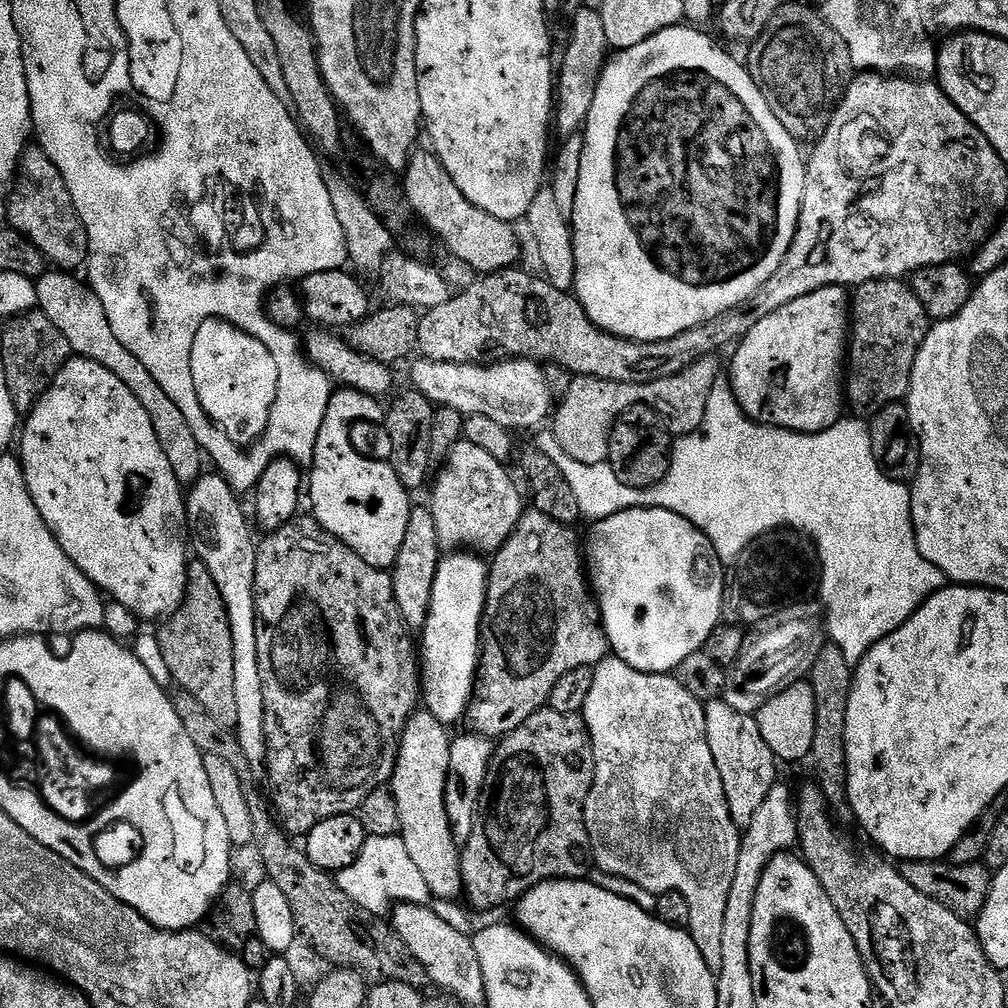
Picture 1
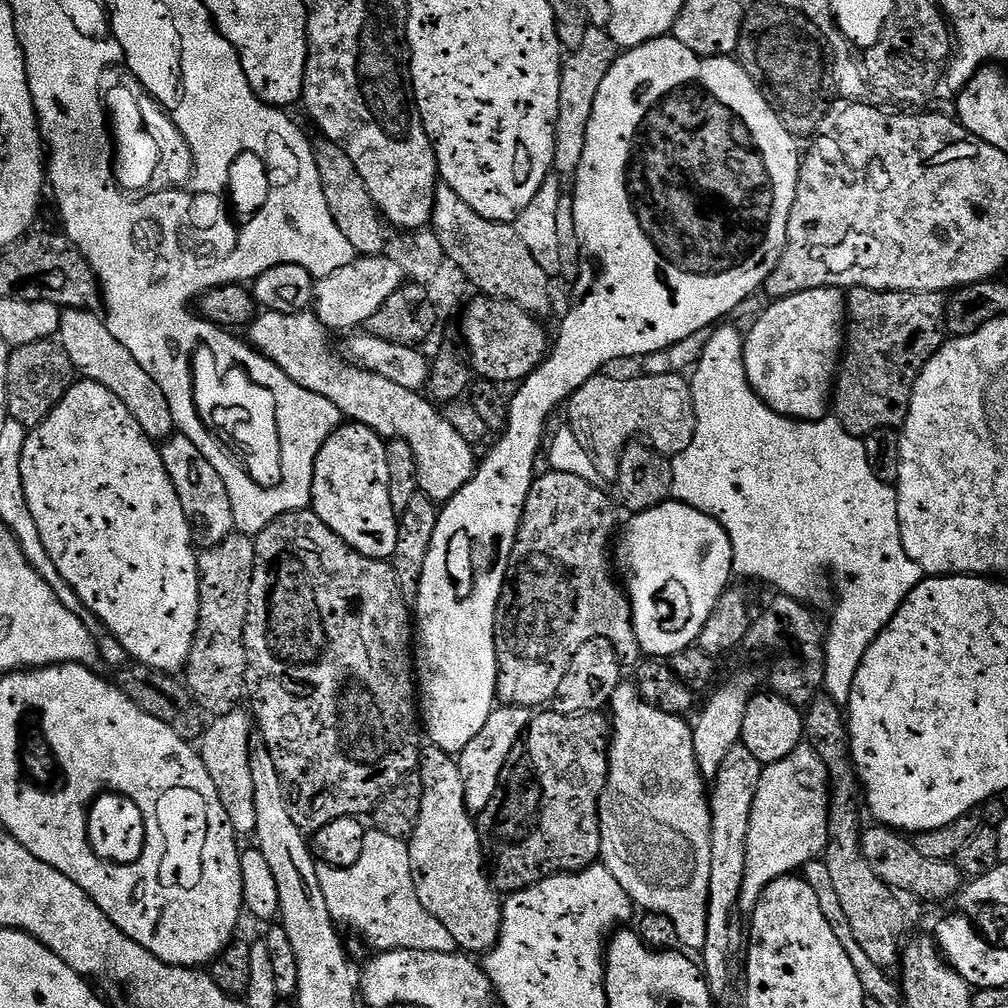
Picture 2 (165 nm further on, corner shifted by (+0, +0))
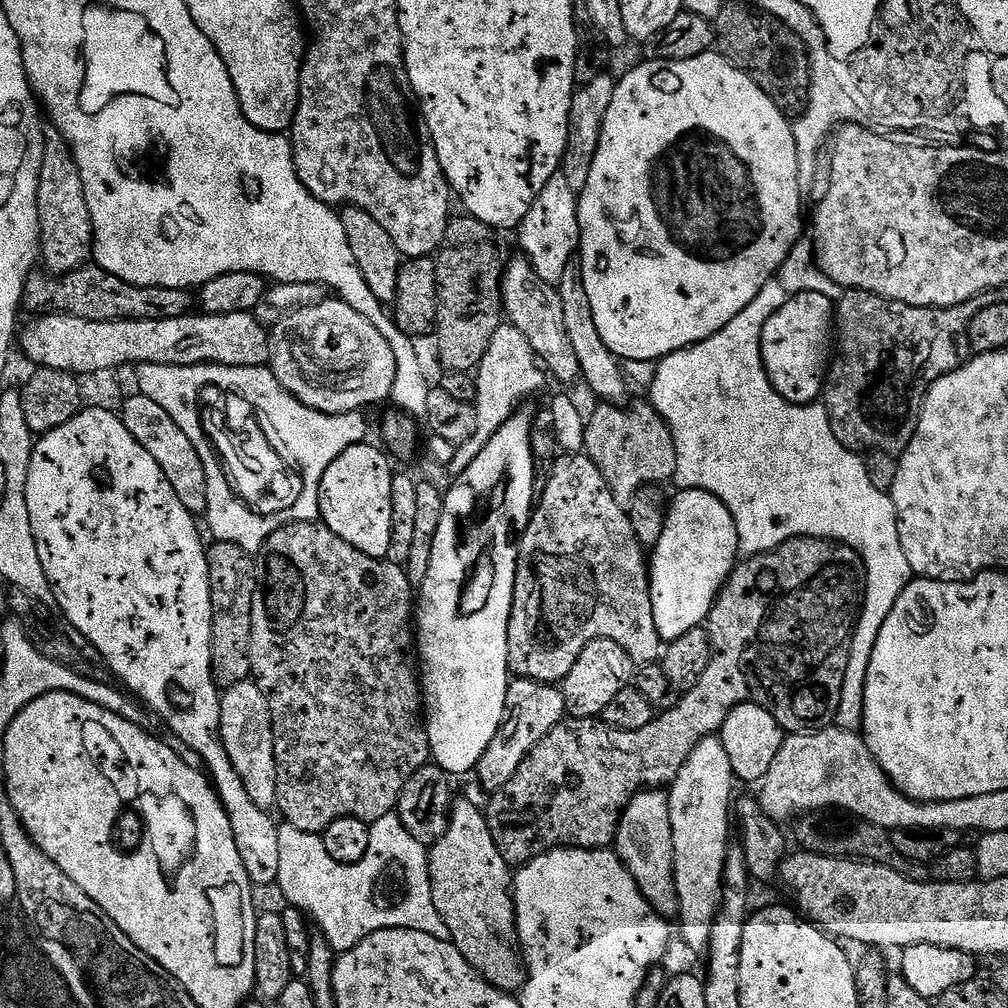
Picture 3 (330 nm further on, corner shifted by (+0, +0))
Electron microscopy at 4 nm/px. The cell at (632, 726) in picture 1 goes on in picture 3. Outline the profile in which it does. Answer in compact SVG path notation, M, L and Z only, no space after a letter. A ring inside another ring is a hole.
M645 790L639 792L624 808L620 816L620 825L616 831L614 851L620 861L630 870L630 878L638 882L638 890L648 900L649 906L661 916L672 918L680 911L674 882L674 830L670 830L670 806L668 792L664 790Z

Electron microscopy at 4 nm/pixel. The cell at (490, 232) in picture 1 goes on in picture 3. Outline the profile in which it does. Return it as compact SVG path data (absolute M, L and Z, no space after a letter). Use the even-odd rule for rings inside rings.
M526 258L519 259L514 261L513 264L511 261L505 267L504 281L500 284L507 323L513 324L514 327L517 327L522 332L522 335L530 342L530 346L533 347L537 357L542 361L543 367L552 376L553 374L556 375L564 384L572 384L575 380L579 381L581 375L578 357L574 355L574 346L570 342L570 337L566 334L566 322L564 321L564 315L562 315L562 298L560 297L557 285L542 282L542 278L538 278L538 274L532 268L532 263Z

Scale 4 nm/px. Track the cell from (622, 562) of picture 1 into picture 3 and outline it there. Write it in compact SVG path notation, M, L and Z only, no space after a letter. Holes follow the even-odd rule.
M689 488L675 494L668 506L662 538L658 538L650 552L654 624L664 642L682 638L682 634L707 621L708 613L741 555L734 518L730 518L730 510L726 510L714 494Z

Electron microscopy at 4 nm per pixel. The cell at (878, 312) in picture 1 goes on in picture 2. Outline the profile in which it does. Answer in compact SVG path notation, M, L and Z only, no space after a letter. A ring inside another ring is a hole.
M854 288L846 296L846 339L842 349L842 359L834 381L834 416L840 421L851 436L861 438L877 432L883 428L899 430L904 427L904 419L910 410L910 398L920 377L920 371L934 358L934 354L946 342L946 329L948 328L948 300L943 292L887 292L886 290L874 290L873 288Z

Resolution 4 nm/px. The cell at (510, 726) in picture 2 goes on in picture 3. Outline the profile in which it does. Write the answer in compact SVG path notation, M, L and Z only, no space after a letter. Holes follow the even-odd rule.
M513 679L506 690L504 723L500 725L498 734L494 734L490 746L486 746L486 754L482 754L482 758L474 769L474 776L480 779L481 786L486 790L485 793L491 794L502 790L502 786L506 786L506 782L510 782L510 778L514 778L518 766L522 766L522 762L528 757L530 750L534 750L534 746L538 746L538 742L542 742L542 738L546 734L550 734L550 730L554 730L554 726L558 726L565 716L564 694L559 687L540 684L536 680Z

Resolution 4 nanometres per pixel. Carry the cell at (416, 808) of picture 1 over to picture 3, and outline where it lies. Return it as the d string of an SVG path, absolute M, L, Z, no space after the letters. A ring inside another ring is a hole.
M453 799L450 826L437 844L431 845L428 854L430 886L434 894L434 906L446 922L450 939L462 958L470 962L473 970L490 986L509 994L516 994L528 981L528 969L524 966L524 953L520 947L516 929L516 902L512 894L513 869L502 858L494 838L490 834L485 809L472 800Z

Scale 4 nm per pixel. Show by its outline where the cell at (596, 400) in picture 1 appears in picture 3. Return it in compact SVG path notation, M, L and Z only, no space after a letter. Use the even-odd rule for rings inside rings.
M601 403L583 425L584 452L602 470L602 478L614 494L614 502L627 509L628 503L648 484L664 486L675 477L678 454L672 431L651 403L636 404L633 408L619 404Z

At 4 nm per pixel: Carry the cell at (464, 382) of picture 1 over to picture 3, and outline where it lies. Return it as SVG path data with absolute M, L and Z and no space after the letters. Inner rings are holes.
M323 298L317 304L306 306L298 309L288 315L283 315L277 319L274 327L270 332L268 342L268 358L272 372L278 378L280 385L289 392L294 398L298 398L298 402L302 402L306 407L313 408L316 411L325 412L326 415L342 415L347 412L358 412L368 410L371 404L380 404L383 400L387 401L391 397L394 390L395 380L395 358L390 348L390 342L381 334L369 320L362 318L362 314L358 314L358 310L354 310L345 300L339 298Z

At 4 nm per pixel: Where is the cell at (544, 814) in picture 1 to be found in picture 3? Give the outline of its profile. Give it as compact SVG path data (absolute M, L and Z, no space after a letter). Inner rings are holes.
M799 536L793 540L782 542L772 552L762 552L758 556L750 556L741 559L732 573L728 576L727 582L720 590L712 611L708 613L706 631L708 640L712 643L712 657L710 666L698 678L698 682L689 692L683 693L680 701L672 708L665 708L642 730L618 730L605 724L603 719L593 718L591 720L574 720L565 718L561 720L550 734L530 750L530 754L518 766L514 778L502 786L502 790L491 793L489 804L486 804L486 815L490 834L506 862L510 866L523 866L529 864L534 858L538 858L544 852L553 852L555 848L603 848L607 849L615 841L616 831L620 825L620 816L624 808L632 799L645 789L664 790L667 789L678 778L682 766L686 766L686 758L708 736L715 736L726 722L726 718L739 704L757 704L762 706L784 729L785 733L794 732L816 732L820 728L833 727L836 715L838 714L838 701L842 698L842 678L846 678L846 665L850 663L850 650L852 639L856 633L856 623L860 620L860 613L864 611L864 590L868 583L868 576L864 572L864 563L858 553L849 544L841 544L839 540L823 540L813 536Z

